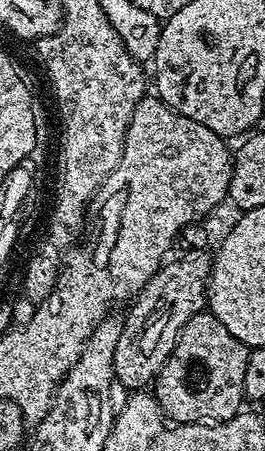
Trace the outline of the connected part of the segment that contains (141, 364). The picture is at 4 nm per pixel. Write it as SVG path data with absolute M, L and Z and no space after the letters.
M195 256L183 266L180 272L179 287L175 290L175 274L168 268L160 269L154 278L148 280L146 286L139 291L130 303L131 311L122 319L120 339L113 352L112 368L114 381L119 382L131 392L152 381L165 364L169 352L173 352L179 329L195 314L204 313L207 306L205 293L205 262L202 257Z

